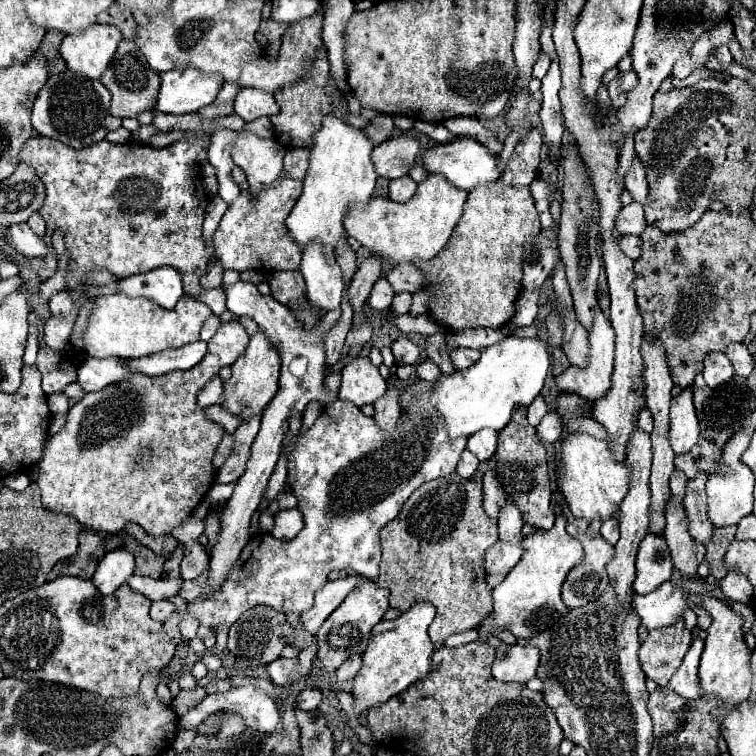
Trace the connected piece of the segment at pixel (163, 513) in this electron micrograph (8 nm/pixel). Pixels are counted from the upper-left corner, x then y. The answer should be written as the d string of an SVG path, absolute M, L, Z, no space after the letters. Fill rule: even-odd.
M231 320L221 324L209 340L209 350L197 366L185 372L175 370L161 376L133 372L127 380L117 382L117 386L107 386L105 390L85 394L69 408L65 426L47 440L43 458L37 464L41 474L37 484L41 488L45 508L51 512L71 514L83 526L105 534L121 532L129 522L143 526L143 530L153 536L171 534L171 530L195 510L199 500L211 488L211 478L215 478L211 458L225 434L223 426L211 422L203 414L203 408L197 404L197 392L209 378L219 374L221 366L231 366L245 352L247 342L249 336L245 328L239 320Z

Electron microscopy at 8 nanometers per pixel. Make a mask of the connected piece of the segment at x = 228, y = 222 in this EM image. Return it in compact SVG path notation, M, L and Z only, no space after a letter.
M279 176L277 182L267 188L261 196L241 192L239 198L227 208L225 216L215 230L213 242L217 260L229 270L297 270L301 262L301 246L289 236L285 228L285 218L301 196L303 182L287 176Z

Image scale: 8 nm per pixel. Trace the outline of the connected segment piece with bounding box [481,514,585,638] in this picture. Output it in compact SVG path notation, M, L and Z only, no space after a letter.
M557 514L551 530L535 530L523 540L523 558L507 574L507 578L493 588L493 624L485 626L481 634L491 634L493 630L507 628L517 638L533 638L551 624L557 624L569 608L561 600L561 586L571 568L583 562L585 552L579 540L571 538L565 530L565 516Z

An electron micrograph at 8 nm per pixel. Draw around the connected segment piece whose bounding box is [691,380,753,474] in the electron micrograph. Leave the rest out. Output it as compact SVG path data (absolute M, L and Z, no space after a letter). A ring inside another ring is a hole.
M731 380L727 384L721 384L717 388L693 388L693 400L695 400L695 410L697 410L697 418L699 418L699 426L703 428L699 434L699 442L697 446L693 446L691 456L695 458L699 470L711 474L717 472L717 462L721 458L721 450L727 444L727 440L741 428L741 422L747 414L751 414L753 410L753 396L751 390L747 386L737 386L733 384L737 380Z

